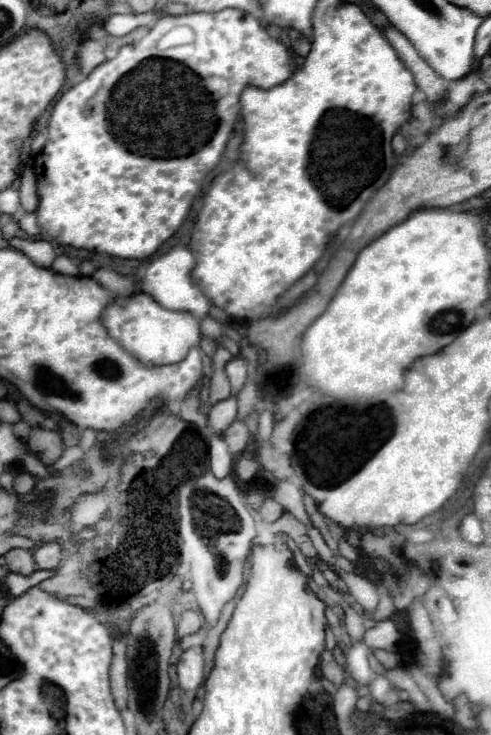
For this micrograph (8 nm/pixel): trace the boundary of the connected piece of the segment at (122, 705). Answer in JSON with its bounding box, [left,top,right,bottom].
[110,645,126,711]

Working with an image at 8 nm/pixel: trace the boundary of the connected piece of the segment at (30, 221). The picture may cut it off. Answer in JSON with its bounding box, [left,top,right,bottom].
[18,213,40,237]

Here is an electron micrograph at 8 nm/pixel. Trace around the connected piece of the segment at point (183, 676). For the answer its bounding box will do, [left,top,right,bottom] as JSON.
[178,647,204,693]

